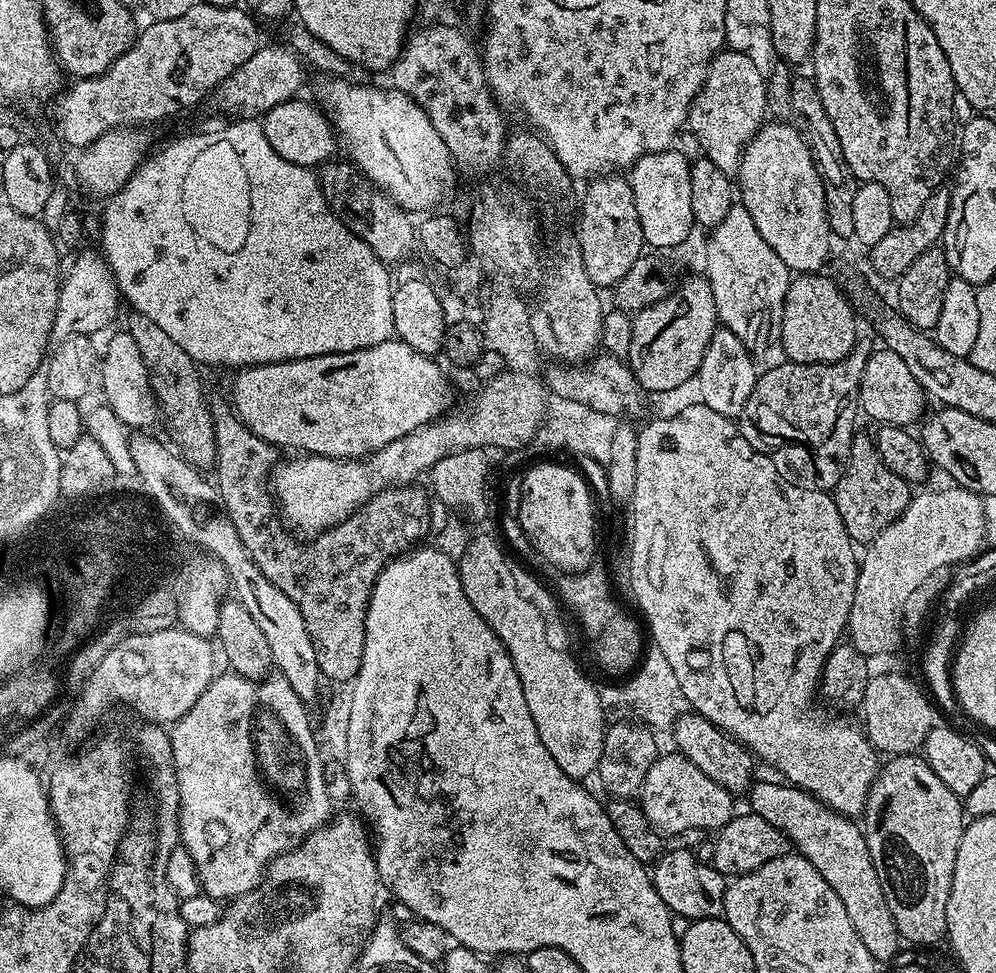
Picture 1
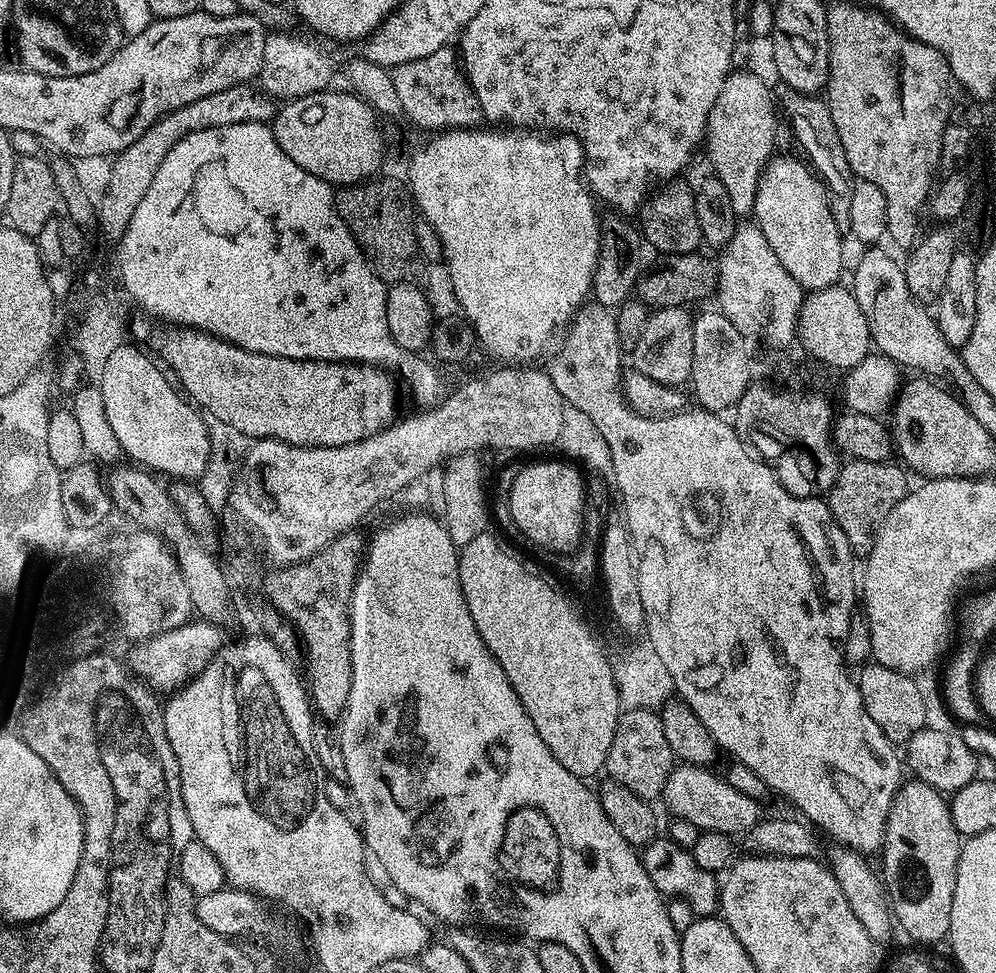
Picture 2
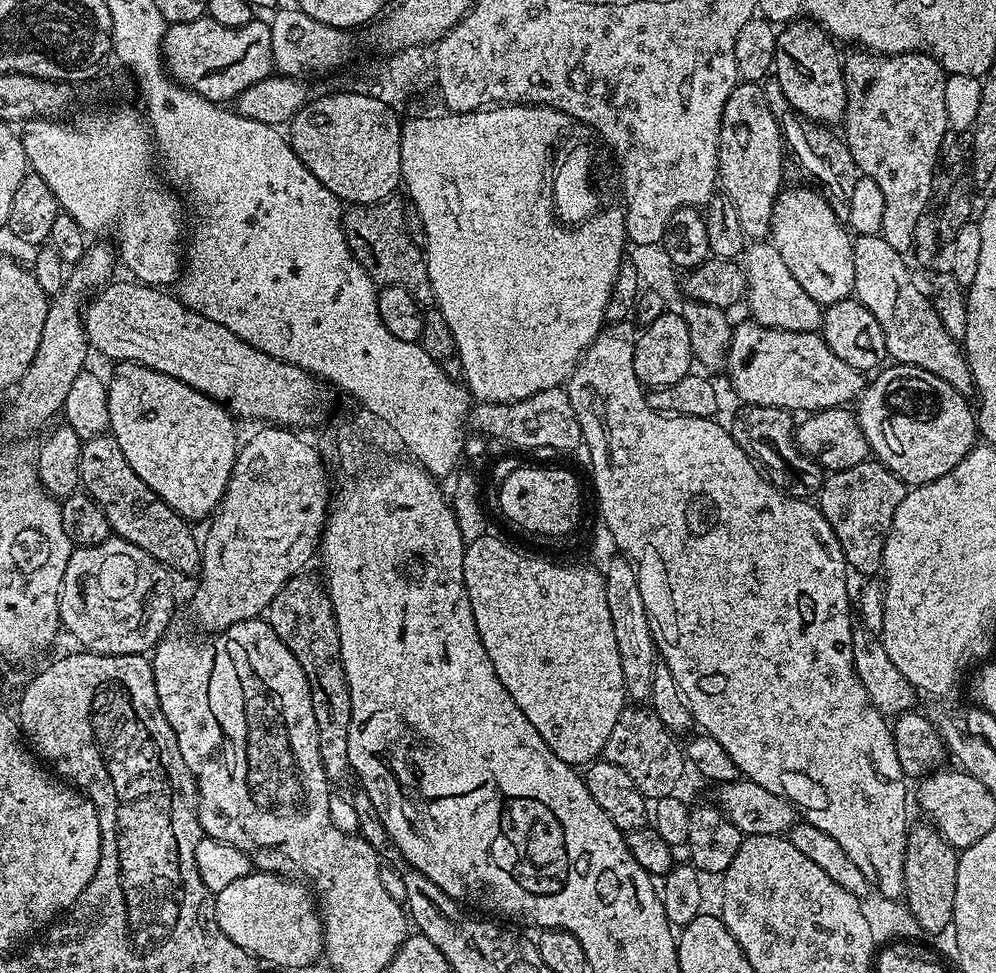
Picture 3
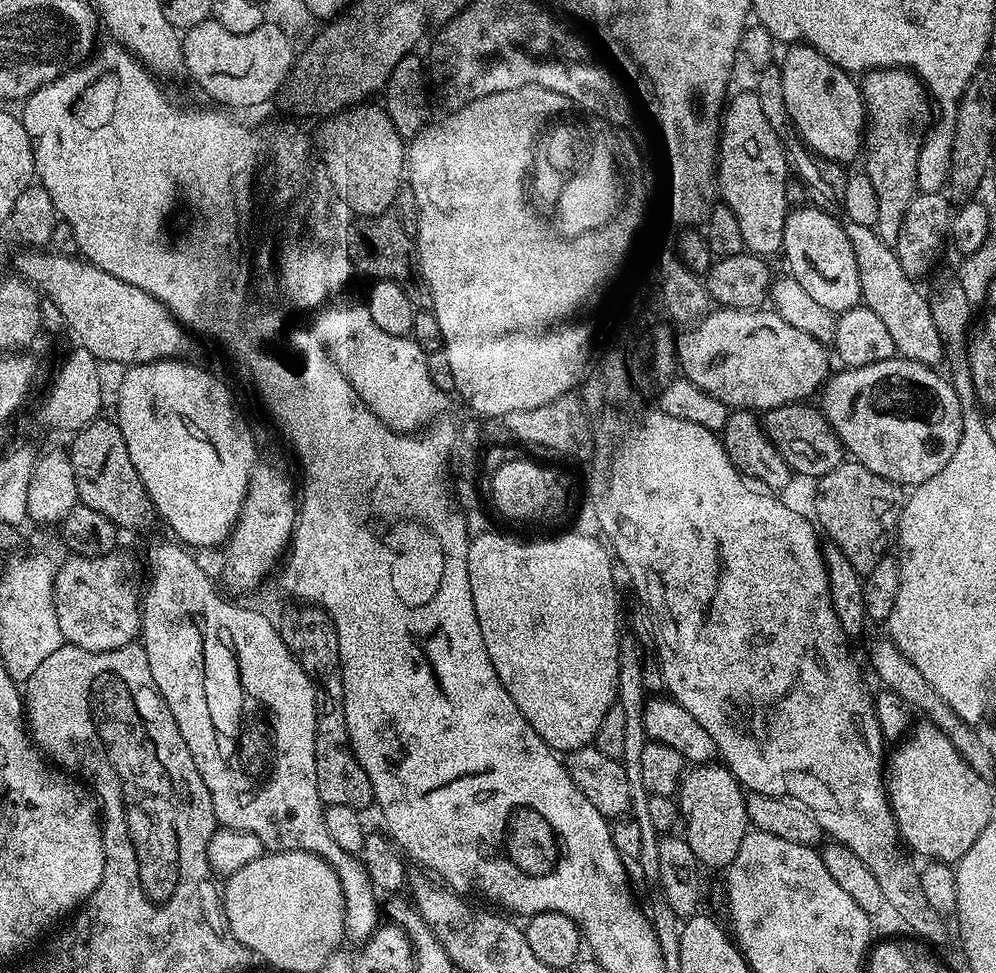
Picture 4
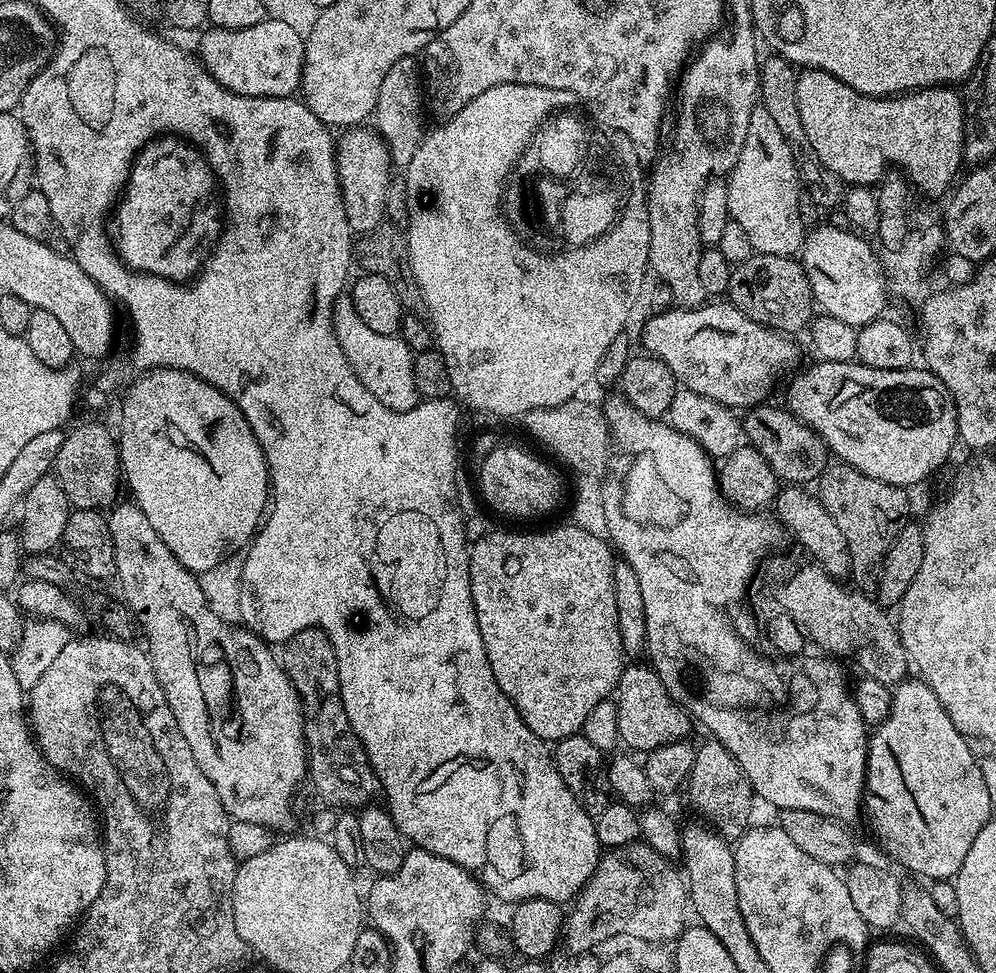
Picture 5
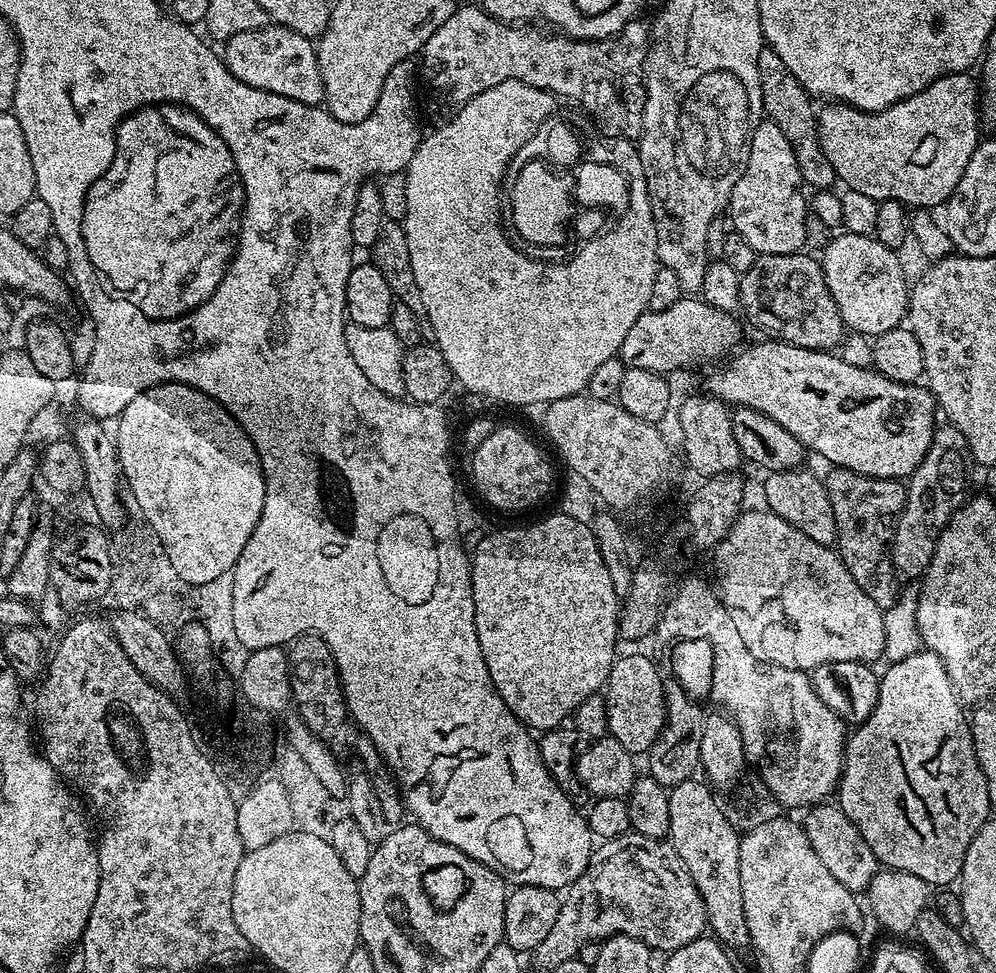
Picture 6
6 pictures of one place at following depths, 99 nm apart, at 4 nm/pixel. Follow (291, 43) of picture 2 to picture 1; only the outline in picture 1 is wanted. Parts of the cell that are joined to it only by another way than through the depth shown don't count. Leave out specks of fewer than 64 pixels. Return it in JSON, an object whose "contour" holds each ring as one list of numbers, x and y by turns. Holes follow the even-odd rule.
{"contour":[[272,44,261,46,234,74,230,74,214,90,216,104,232,118,260,118,264,113,274,110,282,102,293,99,304,84,305,65,299,56,287,46]]}

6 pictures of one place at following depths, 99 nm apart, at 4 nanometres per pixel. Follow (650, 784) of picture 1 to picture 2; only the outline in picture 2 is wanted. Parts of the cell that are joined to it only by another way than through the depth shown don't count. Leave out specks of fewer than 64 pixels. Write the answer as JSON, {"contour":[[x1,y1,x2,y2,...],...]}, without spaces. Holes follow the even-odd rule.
{"contour":[[677,763,664,787,662,804,672,811,675,819,694,822,701,832,720,832,729,838,735,837,735,832,746,834,762,818,761,801,734,790,723,775,715,776,708,771,712,770,699,764]]}

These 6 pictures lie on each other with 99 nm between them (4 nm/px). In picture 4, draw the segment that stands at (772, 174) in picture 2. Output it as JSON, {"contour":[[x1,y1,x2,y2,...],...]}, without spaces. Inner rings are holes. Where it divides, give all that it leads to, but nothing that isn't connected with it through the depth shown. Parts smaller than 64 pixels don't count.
{"contour":[[796,206,786,218,782,256,788,259,787,271,818,302,834,314,857,307,861,303,860,274,854,250,850,246,847,227,836,221,831,212,819,206]]}

